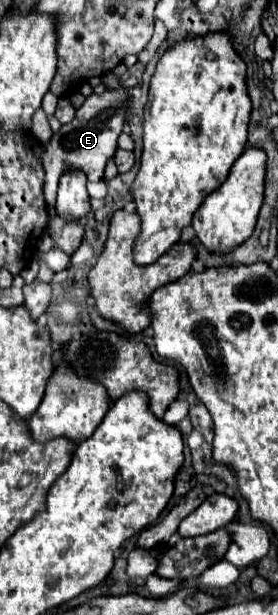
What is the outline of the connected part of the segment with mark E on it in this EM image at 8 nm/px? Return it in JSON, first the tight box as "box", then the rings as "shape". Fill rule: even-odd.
{"box":[41,90,129,206],"shape":[[[107,90],[105,94],[97,96],[91,94],[83,106],[75,112],[73,122],[61,126],[47,144],[43,144],[41,162],[45,168],[45,200],[49,206],[55,204],[57,182],[67,170],[83,170],[91,182],[103,178],[105,164],[113,158],[117,150],[117,138],[125,124],[125,114],[129,108],[129,96],[125,92]]]}

